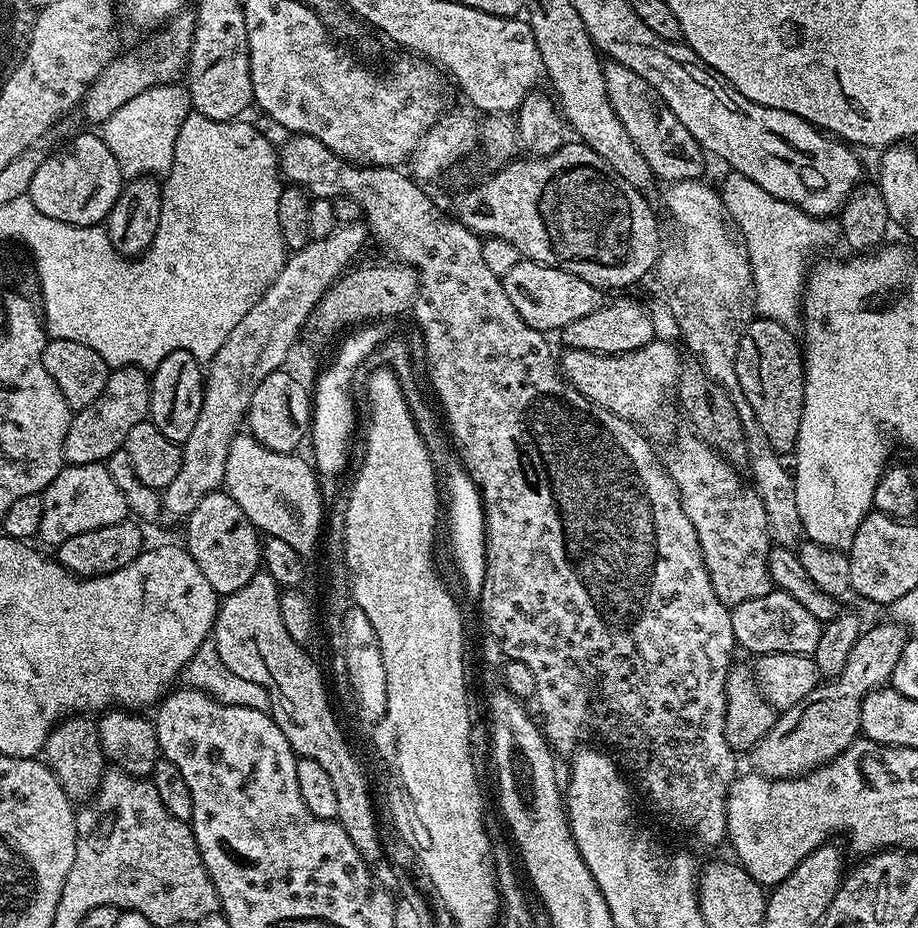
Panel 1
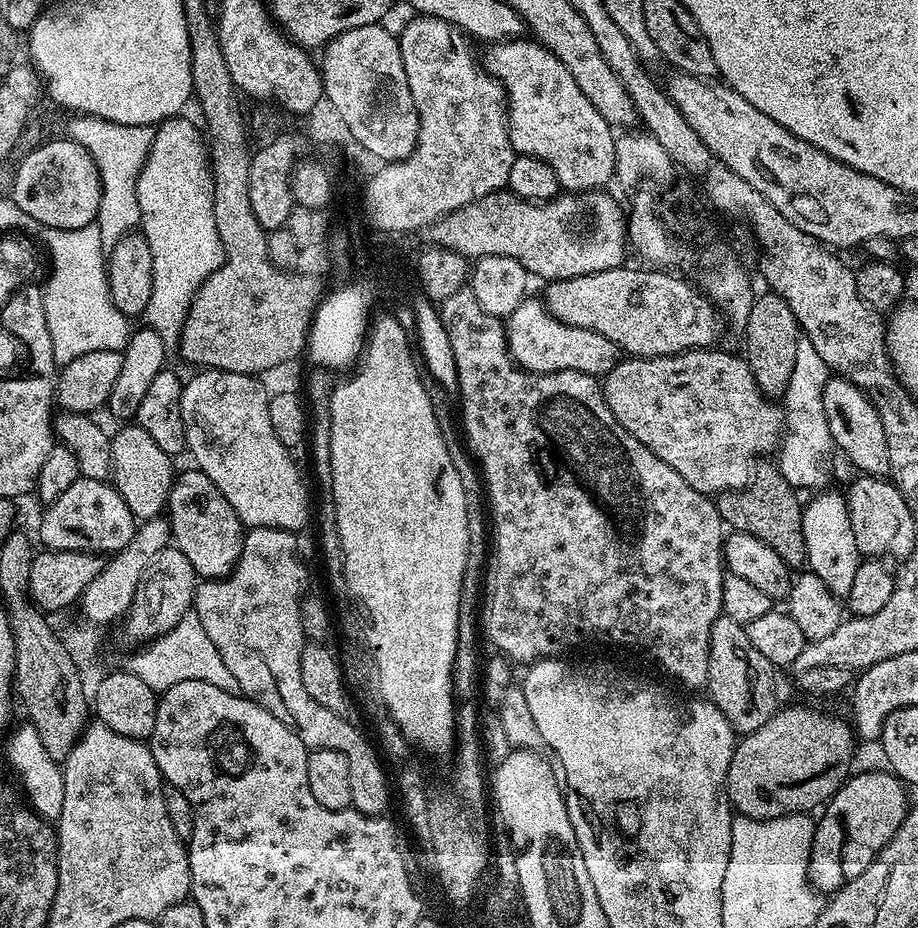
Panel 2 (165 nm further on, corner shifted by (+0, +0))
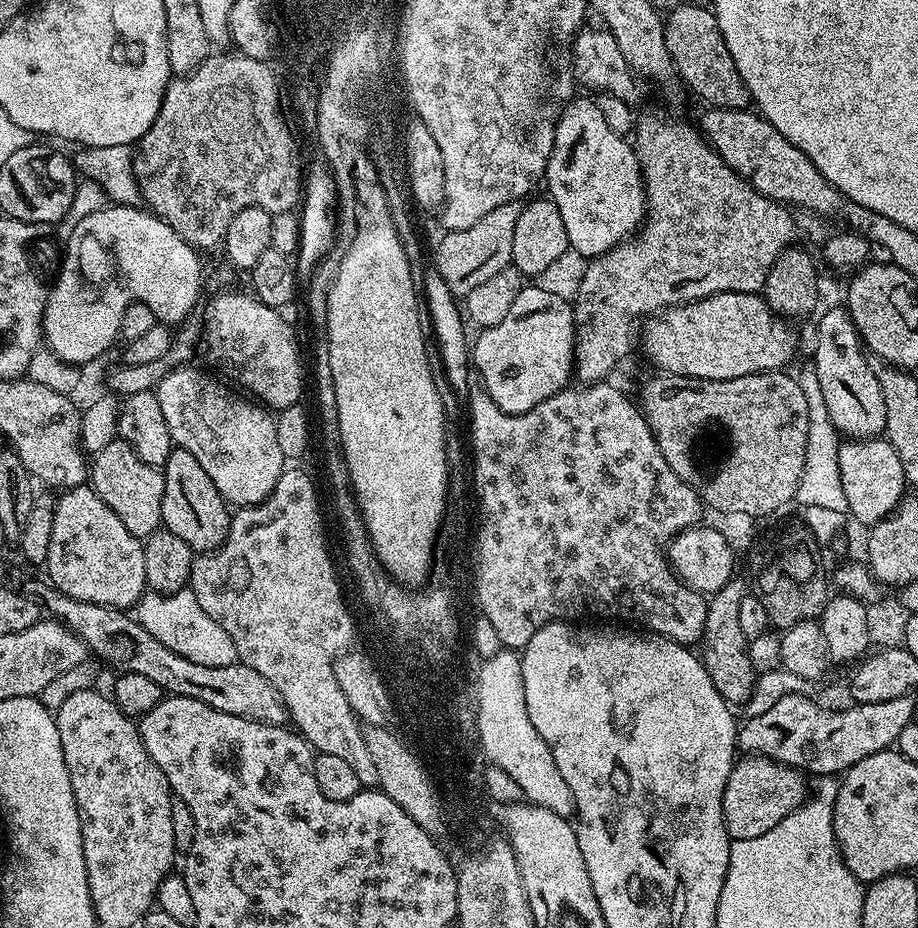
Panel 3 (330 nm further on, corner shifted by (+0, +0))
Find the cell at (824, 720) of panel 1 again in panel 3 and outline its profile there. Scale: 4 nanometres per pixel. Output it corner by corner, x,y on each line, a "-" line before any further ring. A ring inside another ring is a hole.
748,754
737,759
722,794
722,818
729,837
732,840
758,838
758,834
766,834
766,830
778,826
809,795
810,784
804,780
807,780
805,773
800,769
788,768
768,756

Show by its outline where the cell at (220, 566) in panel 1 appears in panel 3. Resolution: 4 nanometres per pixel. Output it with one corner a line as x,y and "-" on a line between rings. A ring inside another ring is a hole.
173,447
170,458
164,463
162,471
164,474
164,493
162,494
163,527
170,534
178,534
178,538
182,542
186,542
186,546
190,546
193,553
213,552
228,537
230,522
232,521
232,512
228,501
218,490
218,486
214,486
214,482
210,482
210,474
206,474
206,470
202,470
198,458
194,458
194,454
190,454
185,448

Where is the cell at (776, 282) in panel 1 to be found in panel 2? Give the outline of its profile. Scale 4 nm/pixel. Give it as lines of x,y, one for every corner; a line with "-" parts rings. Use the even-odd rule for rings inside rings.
797,339
794,350
794,370
790,370
790,382
782,397
784,431
778,445
778,467
782,478
797,490
820,490
828,480
828,455
834,452
832,435
826,422
826,406
822,406
822,390
826,386
830,370
822,362
818,350
808,340

